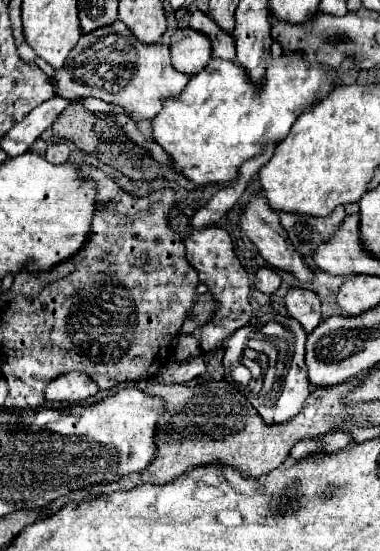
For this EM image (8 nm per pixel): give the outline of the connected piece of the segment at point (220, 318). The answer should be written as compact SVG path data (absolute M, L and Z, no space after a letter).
M207 226L201 230L191 228L185 238L185 248L187 248L189 264L199 272L199 280L209 286L209 292L215 296L215 300L219 304L215 316L209 320L209 324L203 326L203 332L199 338L203 352L209 352L219 342L227 340L237 328L241 328L249 322L249 318L251 318L251 306L249 306L251 284L249 284L245 268L241 266L239 258L233 252L233 240L225 228L219 228L219 226Z

